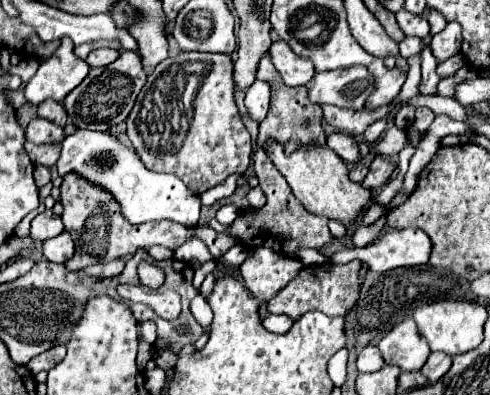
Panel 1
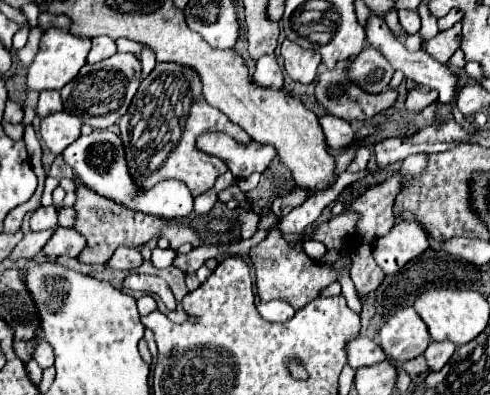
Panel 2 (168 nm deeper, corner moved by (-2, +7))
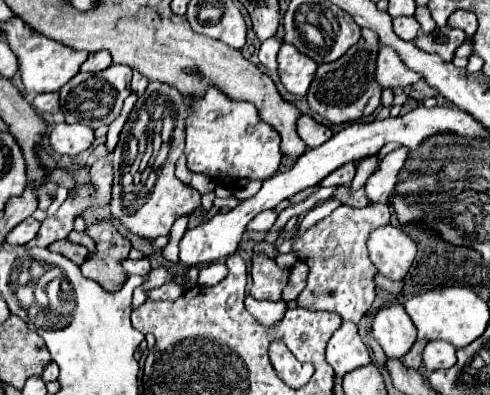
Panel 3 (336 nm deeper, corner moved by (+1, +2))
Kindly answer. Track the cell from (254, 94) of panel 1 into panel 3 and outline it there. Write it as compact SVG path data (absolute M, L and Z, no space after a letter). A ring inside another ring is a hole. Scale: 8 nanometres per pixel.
M278 36L266 40L262 46L260 46L260 52L258 52L258 58L260 58L260 64L266 66L270 72L276 72L278 70L278 62L276 62L276 56L278 56L278 50L282 46L282 40Z

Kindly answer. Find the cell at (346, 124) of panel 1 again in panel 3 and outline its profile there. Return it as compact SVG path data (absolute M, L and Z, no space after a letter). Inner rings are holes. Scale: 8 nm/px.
M362 28L360 40L348 50L348 54L344 54L344 58L318 66L312 86L306 94L310 108L318 112L322 118L326 118L330 124L348 124L374 114L374 110L380 106L382 96L382 88L376 86L374 80L376 50L378 50L376 34L368 28Z

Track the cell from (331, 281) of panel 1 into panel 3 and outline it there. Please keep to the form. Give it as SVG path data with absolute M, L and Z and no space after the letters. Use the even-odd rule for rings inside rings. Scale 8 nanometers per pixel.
M252 252L252 290L250 296L256 300L280 300L282 290L288 284L290 268L282 268L276 260L262 252Z

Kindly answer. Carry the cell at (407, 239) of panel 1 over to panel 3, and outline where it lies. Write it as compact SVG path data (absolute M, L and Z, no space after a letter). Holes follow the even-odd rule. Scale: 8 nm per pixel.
M382 226L368 240L368 250L378 272L390 280L404 280L416 258L416 242L398 226Z

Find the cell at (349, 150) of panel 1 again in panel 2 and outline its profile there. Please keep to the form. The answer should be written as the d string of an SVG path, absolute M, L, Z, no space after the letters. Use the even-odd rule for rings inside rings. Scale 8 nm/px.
M321 115L319 117L319 125L323 129L323 135L325 135L327 145L333 147L333 149L341 149L355 135L353 127L347 121L343 121L339 117L333 117L333 115Z

